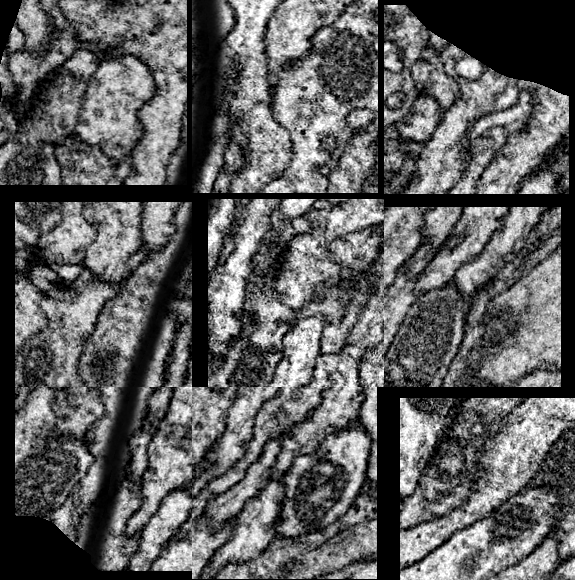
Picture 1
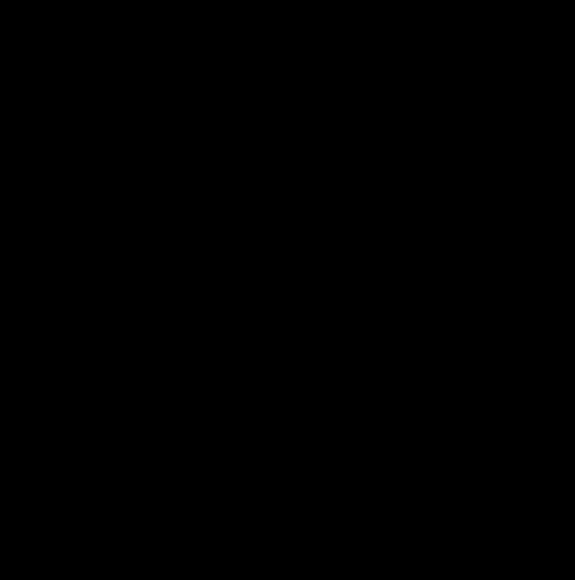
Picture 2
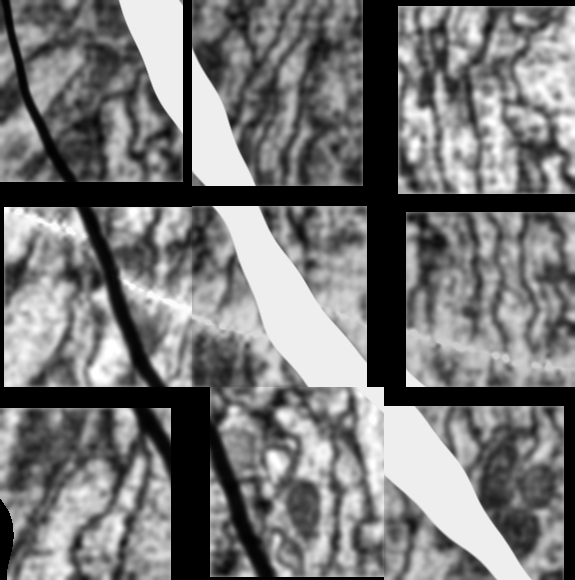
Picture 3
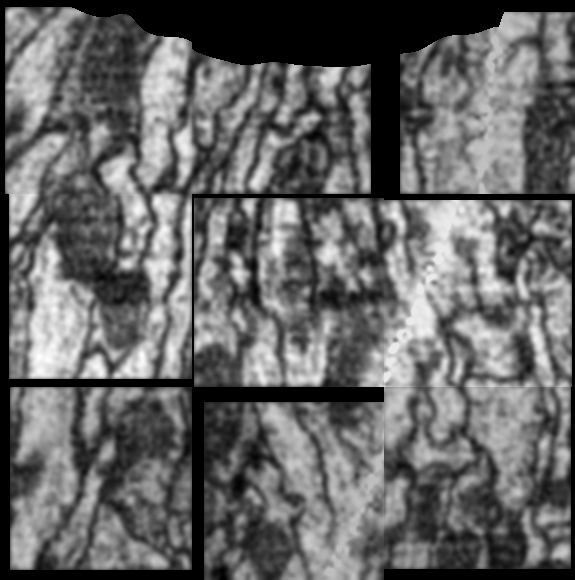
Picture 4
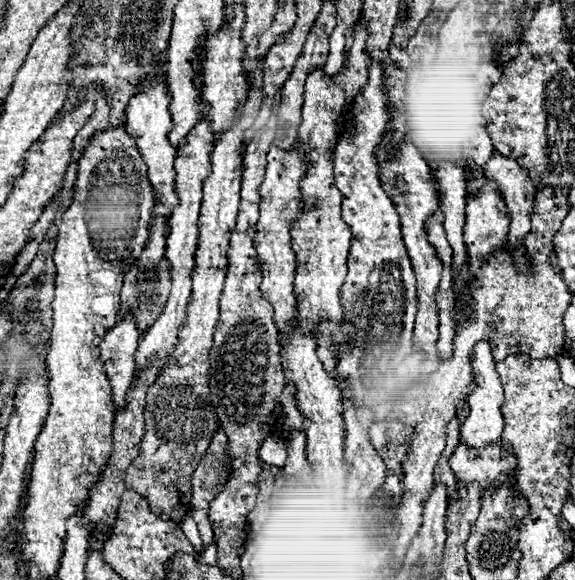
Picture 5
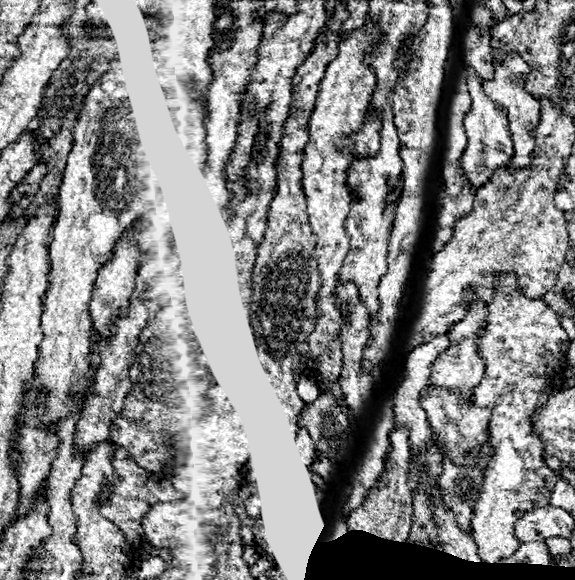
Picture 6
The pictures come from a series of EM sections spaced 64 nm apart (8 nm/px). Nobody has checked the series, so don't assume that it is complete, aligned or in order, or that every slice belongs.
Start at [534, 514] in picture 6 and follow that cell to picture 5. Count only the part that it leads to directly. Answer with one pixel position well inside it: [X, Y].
[572, 573]

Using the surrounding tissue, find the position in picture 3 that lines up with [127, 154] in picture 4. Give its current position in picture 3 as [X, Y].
[130, 86]

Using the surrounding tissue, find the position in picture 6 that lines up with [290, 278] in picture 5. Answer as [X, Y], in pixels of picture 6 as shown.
[343, 208]

